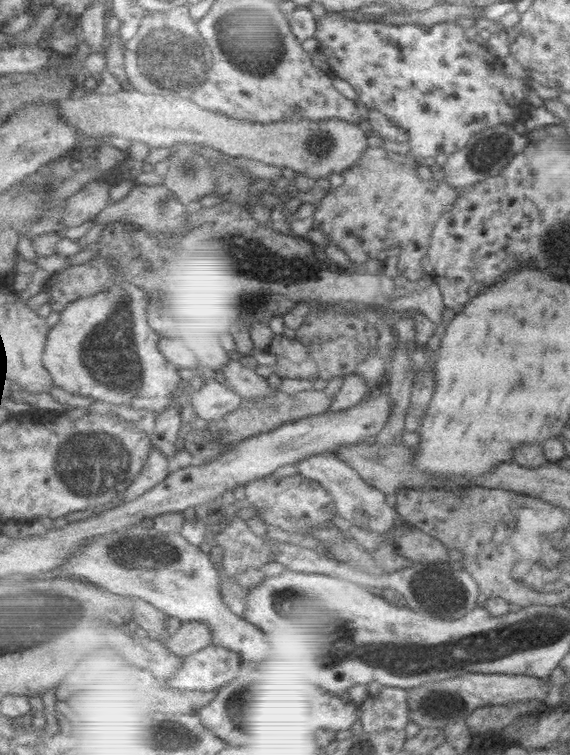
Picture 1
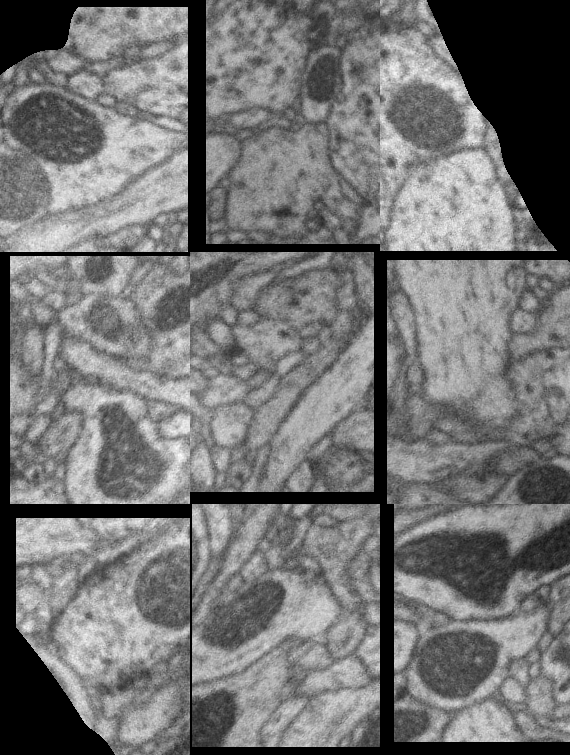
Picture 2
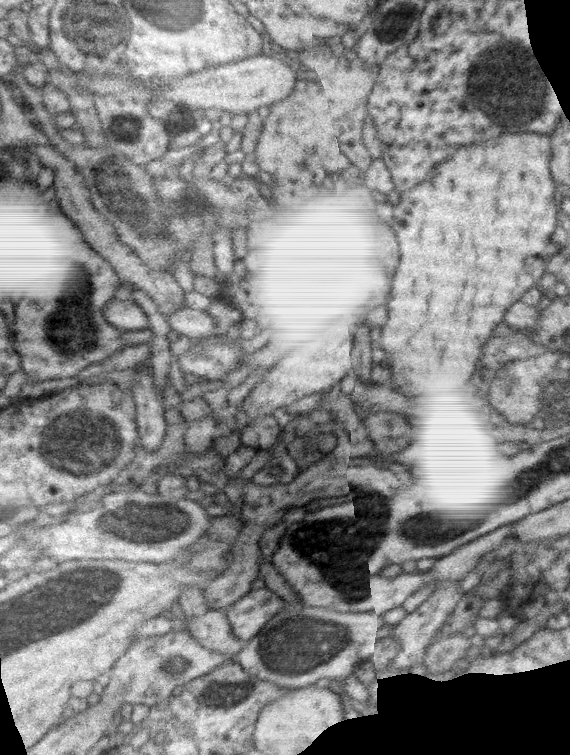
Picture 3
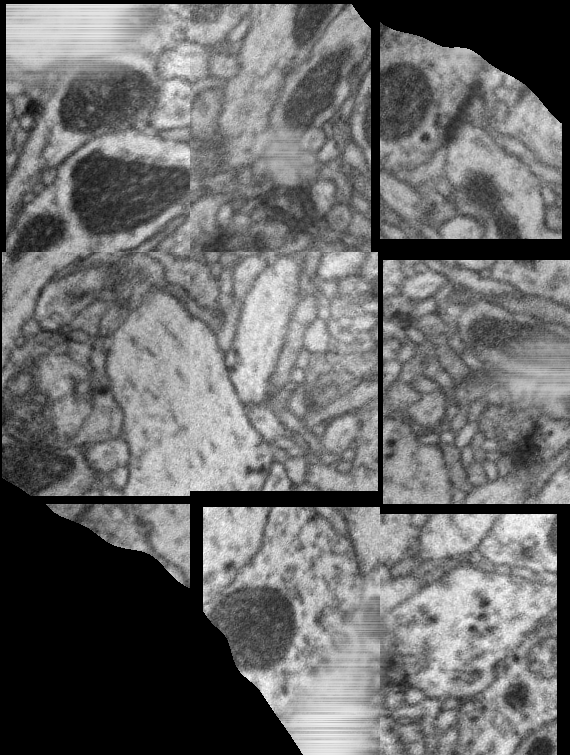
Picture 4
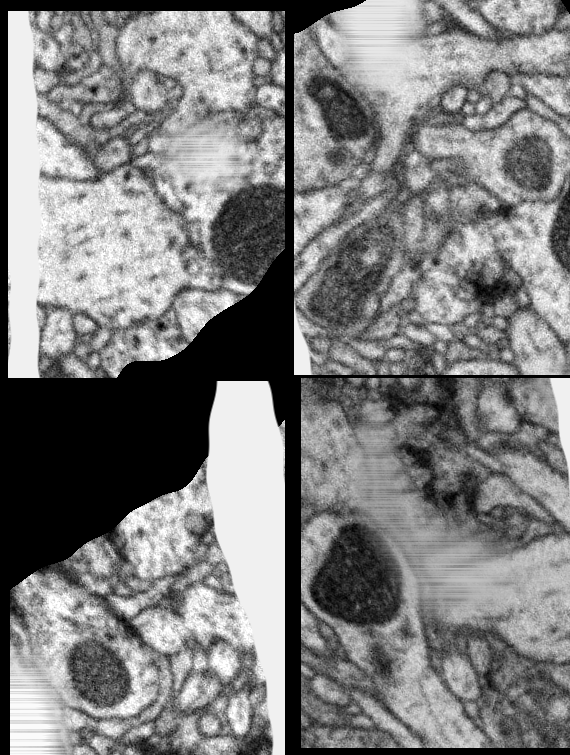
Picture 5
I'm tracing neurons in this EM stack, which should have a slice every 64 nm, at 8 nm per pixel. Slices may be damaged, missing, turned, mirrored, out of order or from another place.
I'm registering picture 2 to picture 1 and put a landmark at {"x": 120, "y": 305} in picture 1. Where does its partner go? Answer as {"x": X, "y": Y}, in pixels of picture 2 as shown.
{"x": 112, "y": 422}

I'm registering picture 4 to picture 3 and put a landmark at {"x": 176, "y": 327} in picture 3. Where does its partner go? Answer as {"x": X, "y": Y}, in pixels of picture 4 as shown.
{"x": 423, "y": 277}

